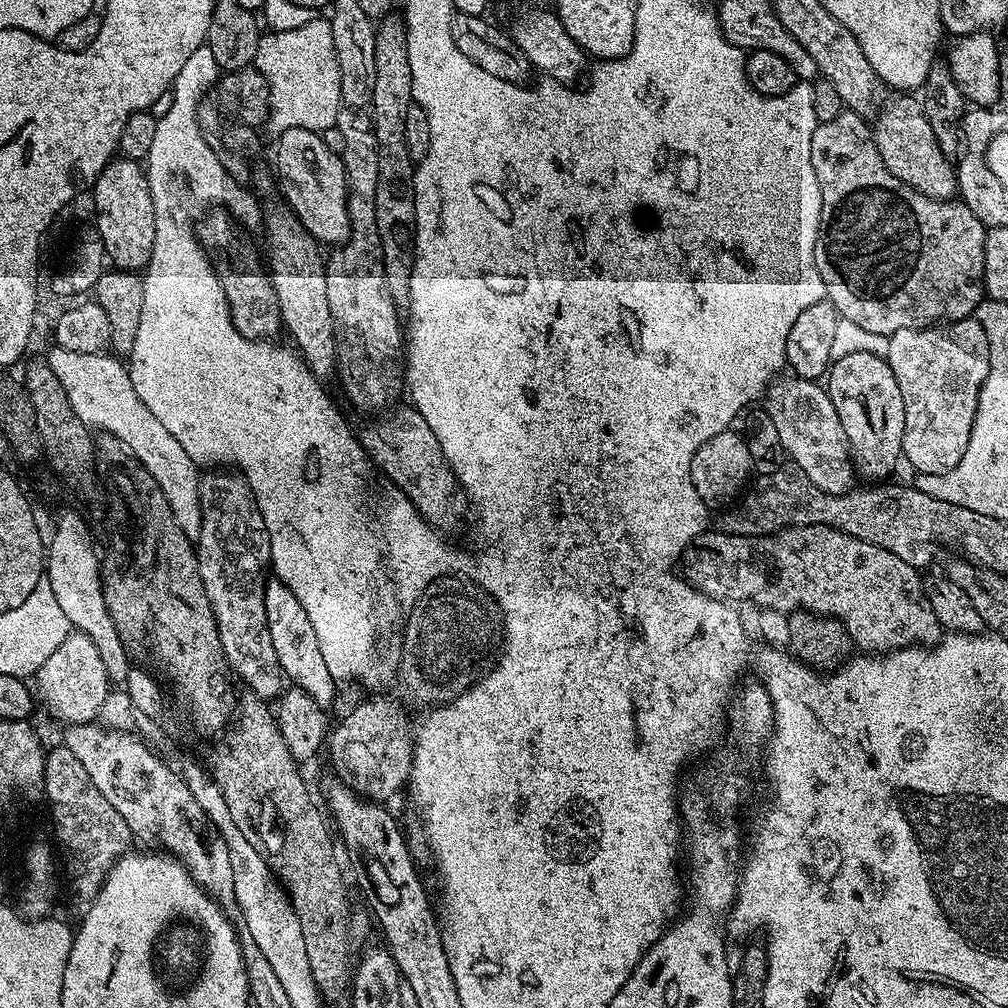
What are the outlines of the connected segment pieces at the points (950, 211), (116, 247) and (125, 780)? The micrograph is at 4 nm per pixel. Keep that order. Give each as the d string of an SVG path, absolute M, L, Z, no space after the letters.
M843 110L830 121L817 123L814 134L810 138L810 162L814 162L814 174L818 178L818 190L822 194L822 214L820 215L820 231L816 234L816 269L824 283L824 295L845 321L848 320L856 328L869 332L872 336L887 338L898 330L907 328L930 328L941 322L969 319L976 307L985 299L984 263L986 262L986 238L989 229L980 221L978 214L970 210L959 198L935 200L910 186L906 186L882 162L876 144L872 141L872 128L863 116Z
M113 158L92 185L91 196L96 203L94 227L102 238L107 259L117 269L147 269L157 231L154 202L145 169L135 160Z
M156 754L152 760L116 760L116 805L118 814L126 818L131 827L152 834L173 859L177 859L197 885L204 889L231 919L239 919L240 909L234 894L233 868L230 866L228 844L216 834L210 847L206 848L200 834L202 808L187 784Z

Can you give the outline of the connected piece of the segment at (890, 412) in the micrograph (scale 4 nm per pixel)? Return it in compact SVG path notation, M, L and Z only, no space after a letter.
M848 352L845 356L837 355L833 359L826 373L826 387L830 402L834 402L834 410L838 410L838 422L842 424L844 437L848 439L850 455L854 461L855 467L864 476L888 476L896 468L896 463L901 463L902 453L904 451L904 431L906 430L906 410L902 406L902 390L898 390L898 382L894 378L894 370L890 370L887 359L883 355L875 356L872 352Z

